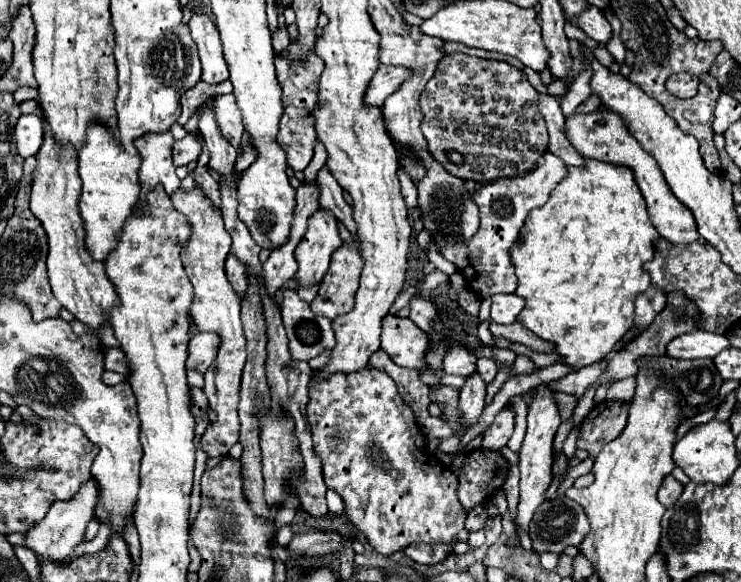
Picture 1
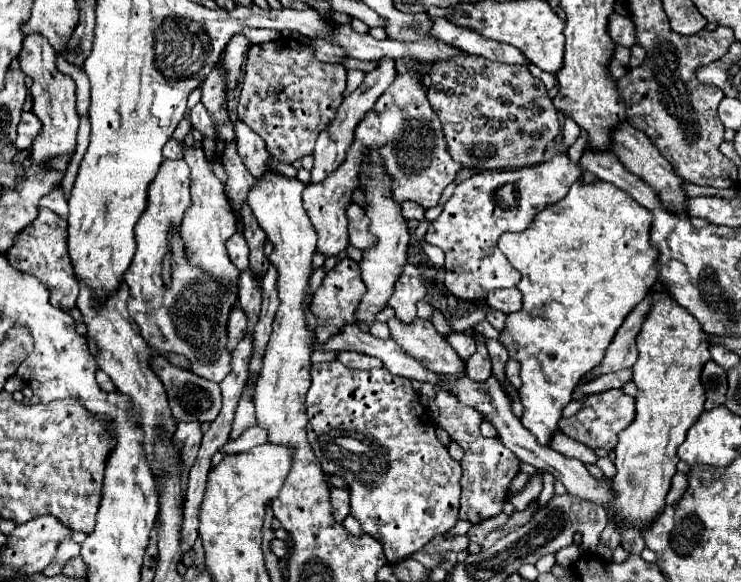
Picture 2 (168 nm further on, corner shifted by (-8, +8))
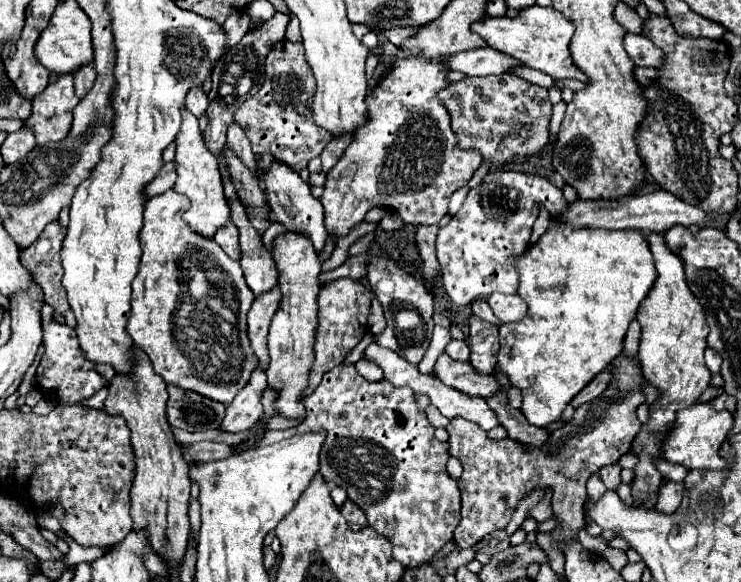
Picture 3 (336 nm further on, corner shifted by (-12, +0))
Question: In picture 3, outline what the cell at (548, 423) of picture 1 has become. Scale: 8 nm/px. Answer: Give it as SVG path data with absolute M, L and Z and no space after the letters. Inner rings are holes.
M564 225L548 229L536 245L528 247L524 257L516 259L516 269L520 273L518 295L528 303L528 313L518 323L500 325L496 369L522 391L524 417L532 425L544 427L558 421L572 397L622 351L628 323L636 317L658 273L644 233L634 229L568 229Z

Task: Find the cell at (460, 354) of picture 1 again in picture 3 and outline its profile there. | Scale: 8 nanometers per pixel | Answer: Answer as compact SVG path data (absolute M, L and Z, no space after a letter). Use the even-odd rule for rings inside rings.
M456 339L446 345L446 353L456 361L468 361L468 357L470 357L470 349L468 349L466 341L456 341Z

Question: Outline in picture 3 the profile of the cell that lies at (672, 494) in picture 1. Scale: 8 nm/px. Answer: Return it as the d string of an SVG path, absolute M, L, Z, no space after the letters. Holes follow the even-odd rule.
M666 481L662 487L660 487L660 493L658 493L658 503L656 503L656 511L660 513L674 513L682 501L682 495L684 495L684 485L682 483L676 483L676 481Z

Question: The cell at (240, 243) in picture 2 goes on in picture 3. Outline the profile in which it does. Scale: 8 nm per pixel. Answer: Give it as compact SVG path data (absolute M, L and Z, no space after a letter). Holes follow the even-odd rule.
M228 221L224 227L220 227L214 235L214 241L226 251L228 257L234 257L236 261L240 261L240 245L238 245L238 229L236 225L232 225L232 221Z

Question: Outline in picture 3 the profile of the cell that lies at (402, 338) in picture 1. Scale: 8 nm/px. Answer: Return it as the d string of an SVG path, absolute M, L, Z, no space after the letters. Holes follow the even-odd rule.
M442 353L442 357L438 357L434 371L444 385L454 387L470 397L490 399L502 389L502 385L498 383L494 373L492 375L478 373L470 363L454 361L446 353Z

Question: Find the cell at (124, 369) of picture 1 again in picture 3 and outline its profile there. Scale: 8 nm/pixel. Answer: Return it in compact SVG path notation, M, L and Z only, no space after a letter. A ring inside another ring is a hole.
M168 387L168 403L166 417L172 427L180 427L186 431L206 431L216 429L224 419L224 405L216 401L208 401L198 393L184 393L176 387Z

